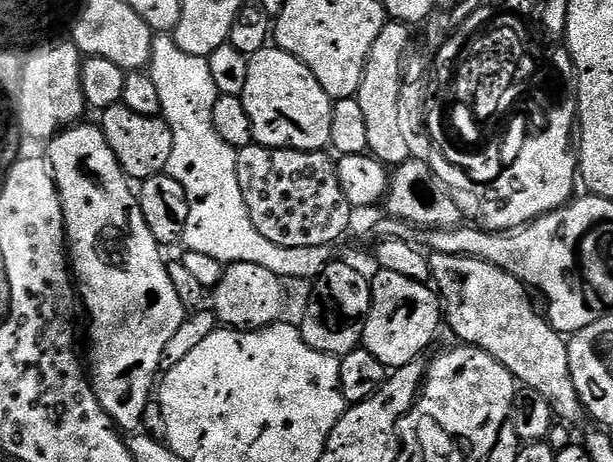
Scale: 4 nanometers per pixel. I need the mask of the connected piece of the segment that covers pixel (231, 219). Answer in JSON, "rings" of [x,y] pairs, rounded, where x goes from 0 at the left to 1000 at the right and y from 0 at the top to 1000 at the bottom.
{"rings":[[[256,71],[250,80],[250,104],[240,147],[253,175],[259,199],[261,255],[279,279],[282,312],[279,314],[279,348],[272,348],[269,370],[299,400],[308,437],[305,461],[305,496],[300,532],[308,539],[354,539],[347,535],[439,535],[436,513],[409,487],[409,461],[403,461],[403,444],[396,435],[396,409],[390,409],[390,374],[387,372],[388,320],[370,314],[357,288],[351,288],[347,247],[356,201],[351,175],[344,169],[344,141],[336,123],[312,123],[312,115],[299,115],[284,89],[281,74]]]}

